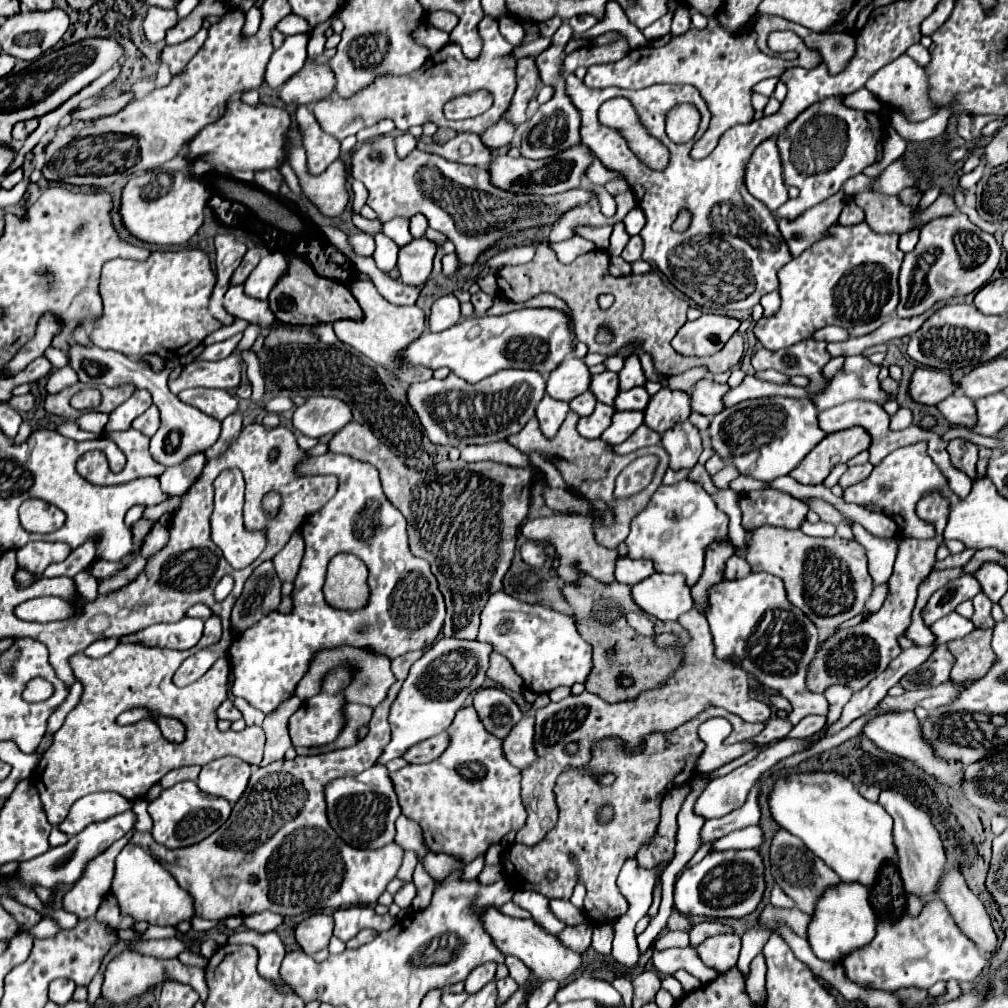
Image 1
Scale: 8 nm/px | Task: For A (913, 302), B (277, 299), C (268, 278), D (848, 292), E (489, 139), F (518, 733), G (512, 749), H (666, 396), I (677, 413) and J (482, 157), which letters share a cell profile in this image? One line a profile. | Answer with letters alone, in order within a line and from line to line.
A
B
C
D
E
F G
H I
J

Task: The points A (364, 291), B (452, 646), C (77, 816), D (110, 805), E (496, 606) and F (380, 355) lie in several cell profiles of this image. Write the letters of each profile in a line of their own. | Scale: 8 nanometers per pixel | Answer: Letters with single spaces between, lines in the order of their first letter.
A F
B
C D
E

